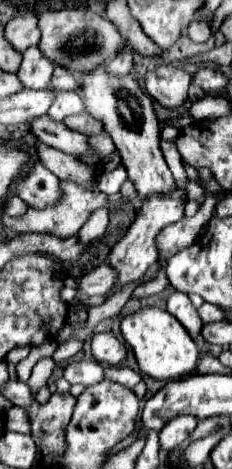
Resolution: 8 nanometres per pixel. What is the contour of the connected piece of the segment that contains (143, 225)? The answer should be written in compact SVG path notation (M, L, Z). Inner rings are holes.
M176 190L170 196L152 196L150 200L146 200L140 214L136 214L136 220L128 228L126 236L120 242L116 242L108 254L108 262L118 272L118 278L114 282L114 288L110 288L110 294L106 294L106 298L120 292L122 286L142 280L142 276L148 272L148 268L158 260L158 252L156 252L158 232L164 226L168 226L168 224L172 224L184 216L184 204L186 204L186 194L182 190Z

